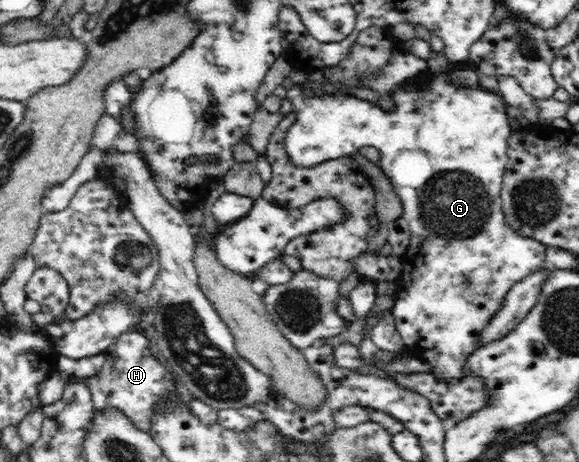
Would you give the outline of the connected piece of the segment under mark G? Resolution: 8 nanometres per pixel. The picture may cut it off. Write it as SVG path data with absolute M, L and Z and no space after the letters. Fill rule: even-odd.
M427 67L419 74L406 78L398 84L393 92L395 99L395 110L393 111L385 111L380 106L355 95L305 95L301 86L293 85L287 90L286 98L293 105L292 112L294 113L295 122L288 128L283 142L289 160L292 160L292 163L300 167L312 167L323 163L325 160L350 156L361 146L375 146L381 153L379 164L403 203L402 217L407 221L410 228L410 243L401 256L403 263L398 279L399 290L395 296L391 312L395 317L397 332L403 339L408 354L420 357L421 362L428 361L434 367L434 372L436 372L433 376L436 376L443 383L461 380L467 376L467 357L471 356L475 351L482 328L486 326L489 319L493 318L495 311L502 306L506 292L526 276L547 266L544 257L547 246L513 230L511 225L507 223L503 212L503 201L500 194L503 188L504 172L508 163L508 138L515 131L510 122L513 113L499 91L488 90L481 85L467 86L463 85L463 83L457 83L457 81L453 81L453 71L454 67L446 71L430 72Z

